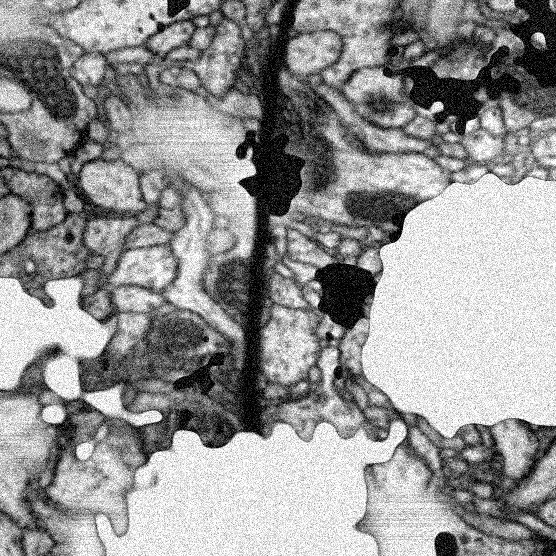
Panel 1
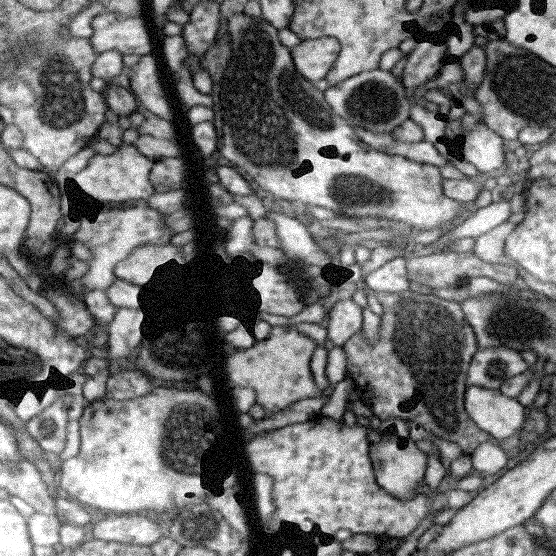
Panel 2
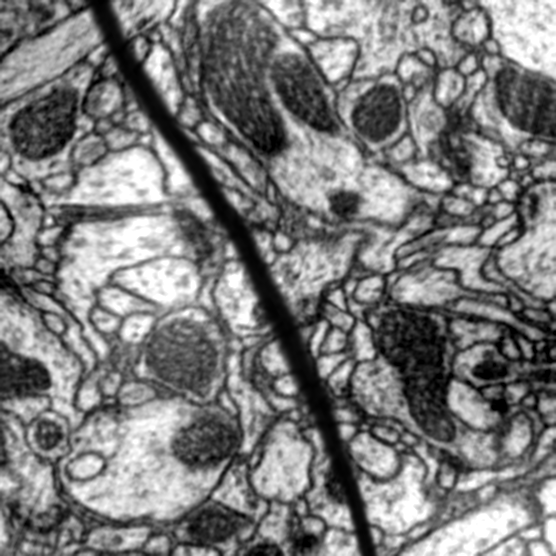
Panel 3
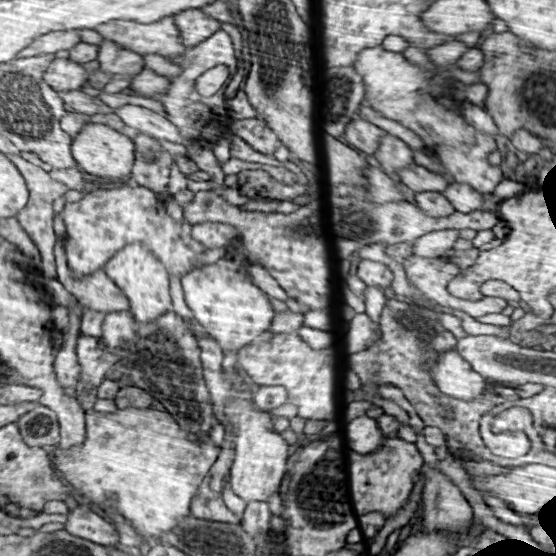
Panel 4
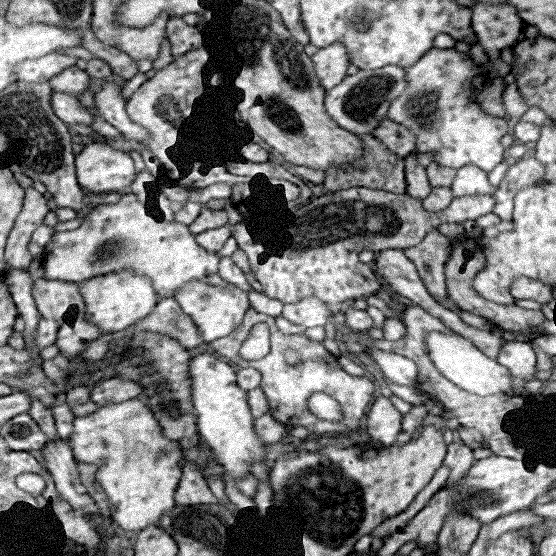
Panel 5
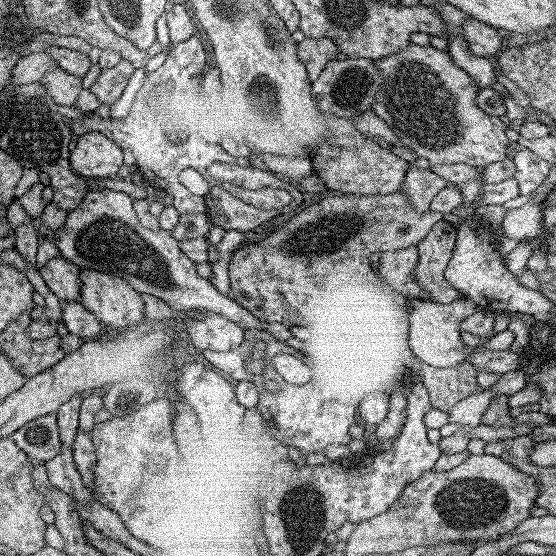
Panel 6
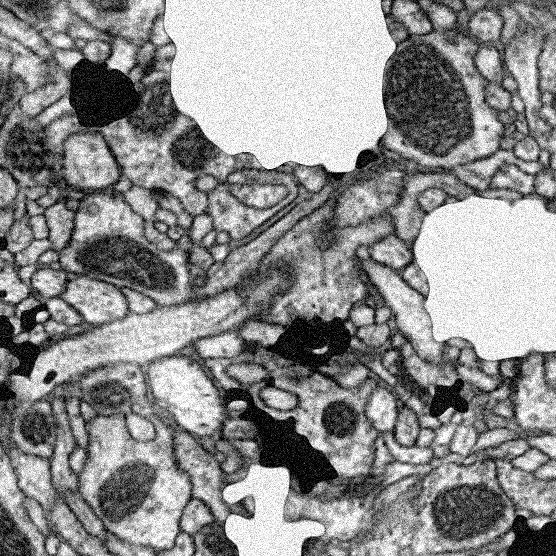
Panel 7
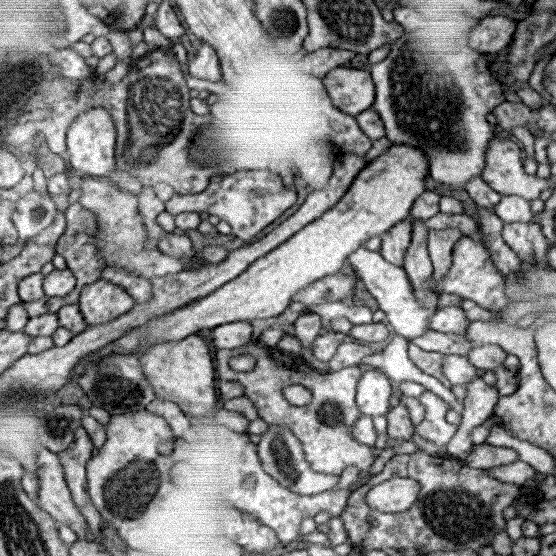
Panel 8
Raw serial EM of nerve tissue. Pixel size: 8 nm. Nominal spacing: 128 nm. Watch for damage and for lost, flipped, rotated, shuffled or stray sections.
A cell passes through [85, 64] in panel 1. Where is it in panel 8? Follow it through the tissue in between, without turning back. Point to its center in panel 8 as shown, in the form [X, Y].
[101, 47]

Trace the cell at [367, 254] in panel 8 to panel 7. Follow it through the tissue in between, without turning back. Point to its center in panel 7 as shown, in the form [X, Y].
[423, 324]

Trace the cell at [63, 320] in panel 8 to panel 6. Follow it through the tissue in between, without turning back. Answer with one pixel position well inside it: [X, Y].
[77, 320]

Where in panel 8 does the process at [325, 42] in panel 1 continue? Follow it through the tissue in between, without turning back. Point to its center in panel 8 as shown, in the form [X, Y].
[317, 65]

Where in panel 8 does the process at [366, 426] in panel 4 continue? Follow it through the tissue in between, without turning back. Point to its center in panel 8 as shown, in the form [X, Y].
[373, 399]

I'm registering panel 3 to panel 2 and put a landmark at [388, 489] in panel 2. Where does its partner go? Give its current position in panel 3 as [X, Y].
[381, 490]

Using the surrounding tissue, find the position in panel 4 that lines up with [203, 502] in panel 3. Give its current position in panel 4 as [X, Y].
[181, 510]

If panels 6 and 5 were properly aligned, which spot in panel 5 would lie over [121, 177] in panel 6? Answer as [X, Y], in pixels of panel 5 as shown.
[135, 184]

